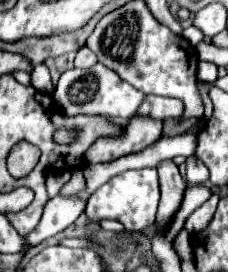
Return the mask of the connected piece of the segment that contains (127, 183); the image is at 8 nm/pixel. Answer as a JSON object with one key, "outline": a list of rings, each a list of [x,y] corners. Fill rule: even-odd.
{"outline":[[[146,167],[138,171],[124,171],[94,191],[94,195],[88,199],[86,215],[96,223],[100,219],[116,219],[130,233],[134,233],[134,231],[142,231],[144,227],[156,221],[158,199],[160,199],[160,183],[158,183],[158,173],[154,167]]]}

